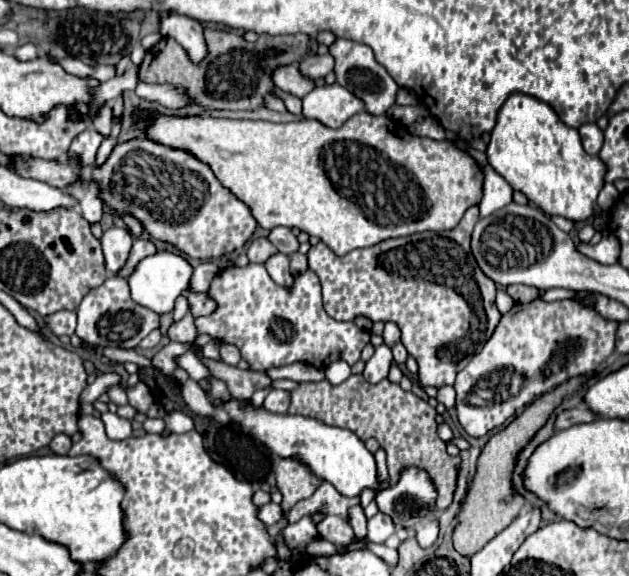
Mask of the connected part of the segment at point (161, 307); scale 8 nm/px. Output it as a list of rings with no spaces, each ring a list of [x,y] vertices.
[[[156,252],[154,256],[144,258],[144,262],[140,262],[140,266],[136,266],[134,276],[128,280],[128,284],[130,284],[132,298],[138,304],[154,310],[156,314],[164,314],[164,312],[172,312],[176,296],[180,296],[184,290],[188,290],[190,276],[192,276],[192,266],[182,256],[178,256],[174,252]]]

